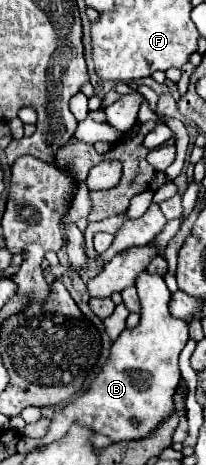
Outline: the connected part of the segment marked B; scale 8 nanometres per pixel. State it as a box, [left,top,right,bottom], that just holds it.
[45,272,189,442]

